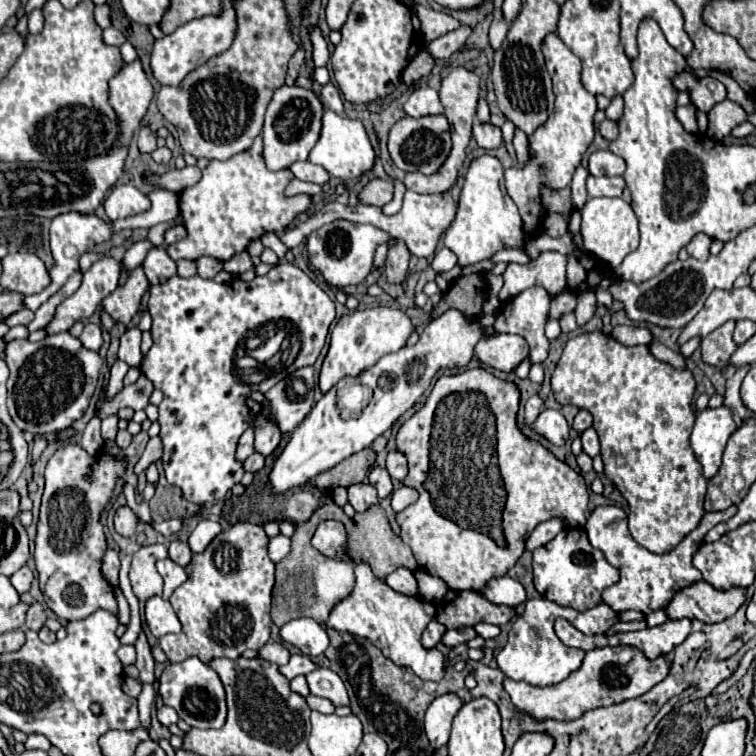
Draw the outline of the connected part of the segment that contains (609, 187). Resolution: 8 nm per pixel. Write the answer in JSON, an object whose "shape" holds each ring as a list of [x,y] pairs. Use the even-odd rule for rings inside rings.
{"shape":[[[588,176],[586,188],[590,196],[622,196],[626,182],[622,176],[612,176],[612,178],[610,176],[602,176],[602,178]]]}

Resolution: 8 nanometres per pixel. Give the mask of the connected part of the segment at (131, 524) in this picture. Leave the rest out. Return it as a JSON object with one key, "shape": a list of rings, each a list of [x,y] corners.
{"shape":[[[120,506],[114,514],[114,528],[120,536],[132,536],[134,530],[136,530],[136,524],[138,524],[138,518],[136,514],[132,512],[130,506]]]}

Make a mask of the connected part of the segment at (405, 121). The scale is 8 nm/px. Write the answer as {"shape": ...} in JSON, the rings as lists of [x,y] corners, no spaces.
{"shape":[[[404,116],[392,126],[388,136],[388,150],[390,150],[392,162],[404,172],[434,174],[446,160],[450,148],[452,148],[450,126],[444,116],[422,116],[422,118]]]}

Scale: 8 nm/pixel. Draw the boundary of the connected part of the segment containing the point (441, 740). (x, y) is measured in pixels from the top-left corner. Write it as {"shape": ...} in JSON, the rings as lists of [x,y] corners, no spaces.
{"shape":[[[456,694],[438,696],[426,710],[426,736],[434,748],[440,748],[450,738],[450,724],[456,712],[462,708],[462,700]]]}

